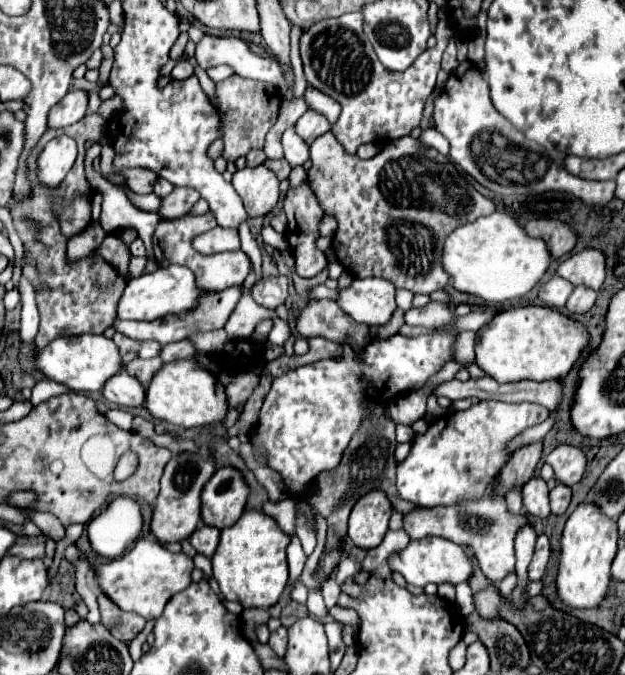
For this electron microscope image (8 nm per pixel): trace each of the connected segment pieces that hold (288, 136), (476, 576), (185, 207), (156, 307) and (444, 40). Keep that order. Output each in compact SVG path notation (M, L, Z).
M293 128L285 130L283 134L283 152L285 152L285 160L291 164L291 166L297 166L297 164L303 164L303 162L293 162L293 156L309 156L309 146L295 134Z
M463 546L463 550L465 550L467 558L469 558L469 560L471 560L471 564L473 564L473 574L471 574L471 578L469 578L469 586L471 586L473 594L477 594L477 592L481 592L481 590L489 588L493 582L491 582L491 580L487 580L487 578L485 578L485 574L481 572L479 562L477 562L477 558L475 558L473 550L471 550L471 548L467 548L467 546Z
M175 186L169 196L161 198L161 208L157 210L157 214L161 218L179 218L179 216L187 214L197 200L199 200L197 190Z
M169 264L167 268L157 268L155 272L143 274L141 278L133 278L127 286L125 292L117 304L117 316L121 320L157 320L163 318L167 314L181 314L181 312L191 312L195 308L199 308L199 302L203 296L207 296L209 292L201 290L195 284L195 274L191 268L187 266L179 266L179 264Z
M351 12L311 24L303 30L299 40L307 82L341 104L341 116L331 132L349 154L355 154L357 148L367 142L391 142L407 136L419 124L423 106L433 92L437 72L441 70L441 54L453 36L449 22L439 20L435 30L437 46L425 50L407 70L391 72L377 60L361 26L361 14Z

